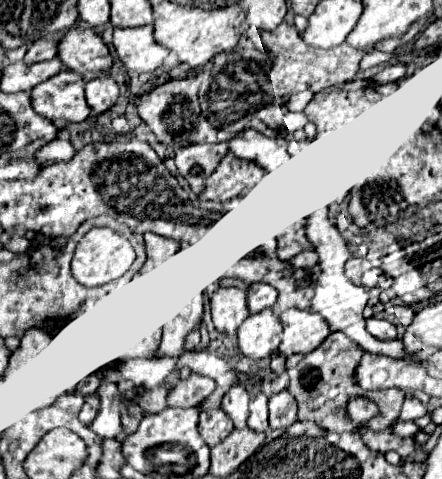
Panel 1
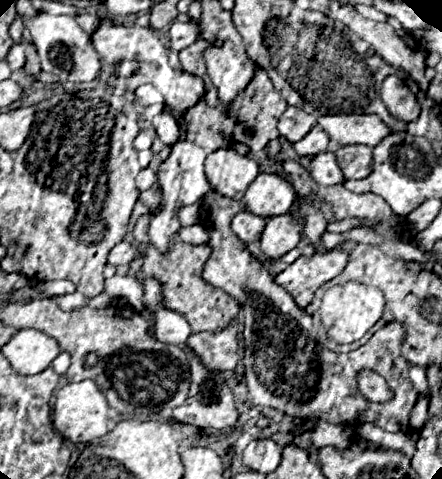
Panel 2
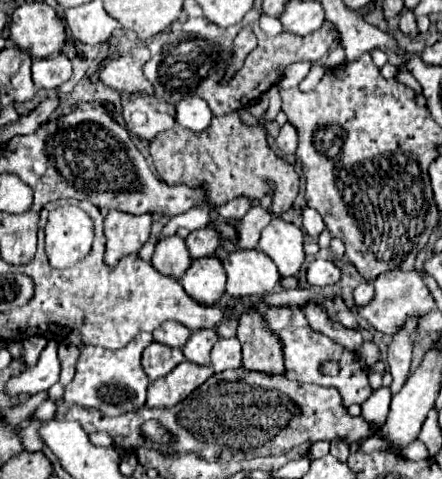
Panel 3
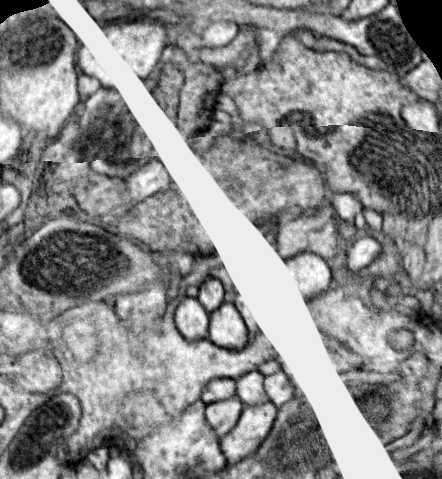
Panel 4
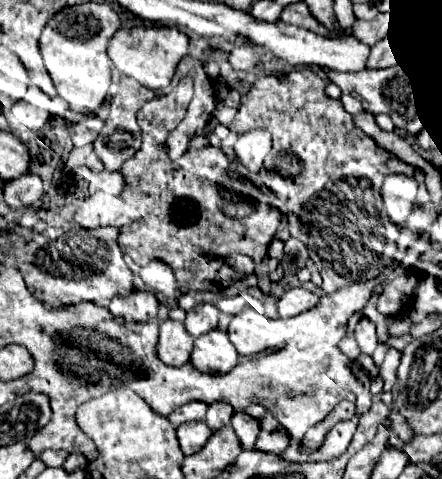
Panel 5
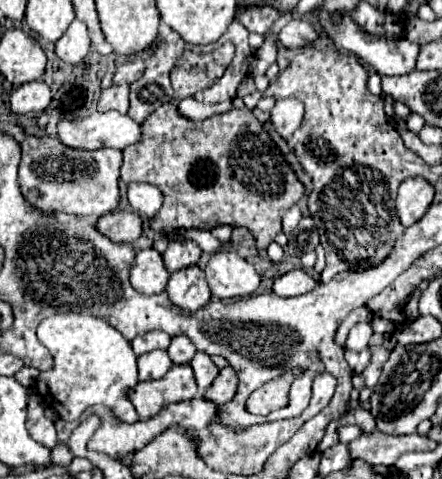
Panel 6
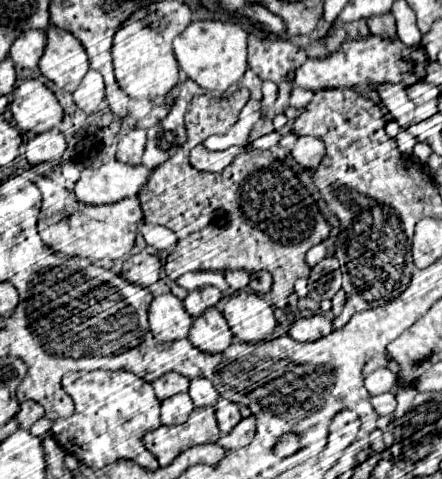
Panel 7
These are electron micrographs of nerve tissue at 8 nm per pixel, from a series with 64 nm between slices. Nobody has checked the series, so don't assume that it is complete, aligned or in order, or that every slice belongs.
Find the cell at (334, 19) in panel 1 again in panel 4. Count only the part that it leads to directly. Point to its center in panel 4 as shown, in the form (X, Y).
(219, 35)

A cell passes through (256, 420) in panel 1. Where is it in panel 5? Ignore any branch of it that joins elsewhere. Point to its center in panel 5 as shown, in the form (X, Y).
(219, 413)

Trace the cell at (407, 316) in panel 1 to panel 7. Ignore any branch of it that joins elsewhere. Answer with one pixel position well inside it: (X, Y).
(380, 382)

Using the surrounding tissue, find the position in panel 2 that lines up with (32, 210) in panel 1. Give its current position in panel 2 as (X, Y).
(383, 389)

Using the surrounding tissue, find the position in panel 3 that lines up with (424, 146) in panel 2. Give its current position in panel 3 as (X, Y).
(110, 414)

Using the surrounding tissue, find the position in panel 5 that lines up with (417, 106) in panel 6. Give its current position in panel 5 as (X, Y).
(383, 105)

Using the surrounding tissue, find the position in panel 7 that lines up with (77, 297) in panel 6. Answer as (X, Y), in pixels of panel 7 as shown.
(97, 345)

